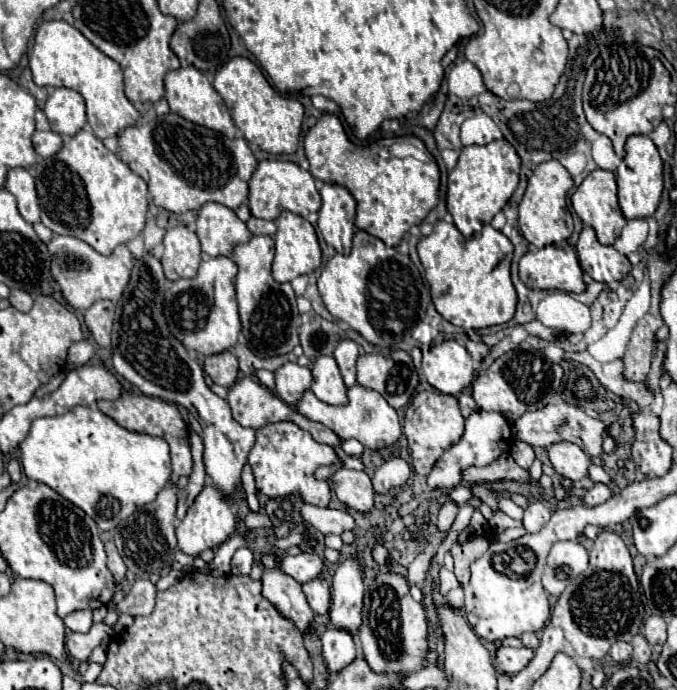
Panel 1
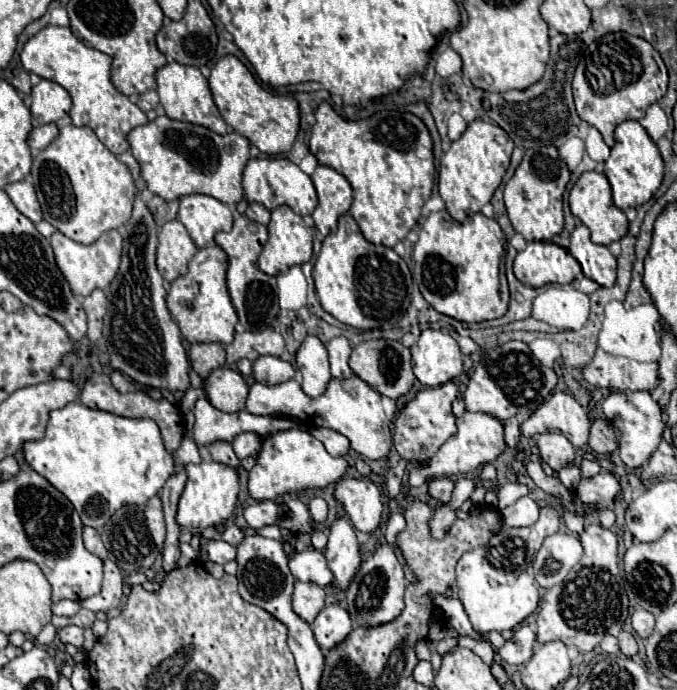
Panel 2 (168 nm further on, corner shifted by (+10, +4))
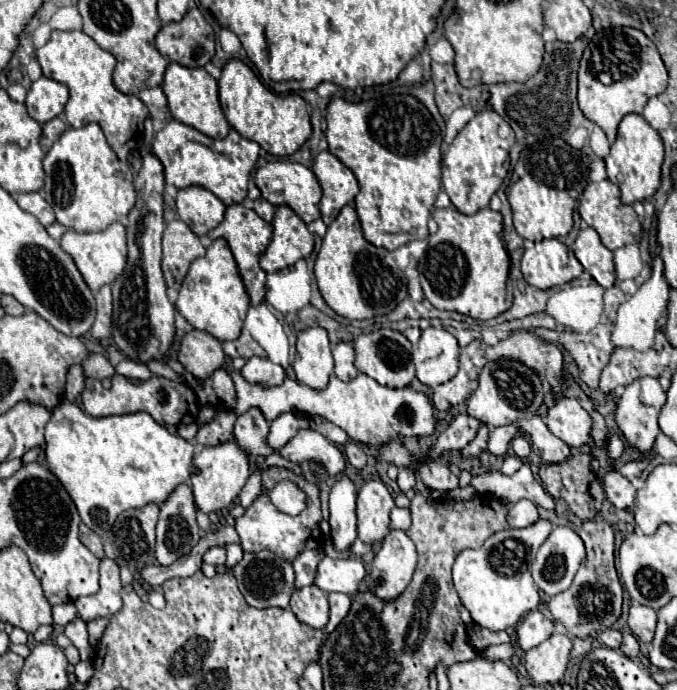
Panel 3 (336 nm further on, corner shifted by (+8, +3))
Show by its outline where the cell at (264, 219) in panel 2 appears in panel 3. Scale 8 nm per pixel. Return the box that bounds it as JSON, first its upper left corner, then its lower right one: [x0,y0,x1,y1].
[253,197,275,221]

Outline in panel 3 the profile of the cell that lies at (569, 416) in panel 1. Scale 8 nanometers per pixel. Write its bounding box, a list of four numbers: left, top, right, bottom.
[547,397,591,447]

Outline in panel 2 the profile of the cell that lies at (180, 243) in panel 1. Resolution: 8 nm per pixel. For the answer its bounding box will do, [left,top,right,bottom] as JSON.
[157,220,197,282]

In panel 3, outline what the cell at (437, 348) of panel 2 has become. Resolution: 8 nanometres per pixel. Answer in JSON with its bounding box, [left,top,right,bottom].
[413,327,459,387]

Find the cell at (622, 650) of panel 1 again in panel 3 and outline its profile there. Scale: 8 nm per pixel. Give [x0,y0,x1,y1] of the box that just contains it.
[601,629,621,649]

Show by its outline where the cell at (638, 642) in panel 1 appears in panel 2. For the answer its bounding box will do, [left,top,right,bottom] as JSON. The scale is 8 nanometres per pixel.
[619,632,637,658]

